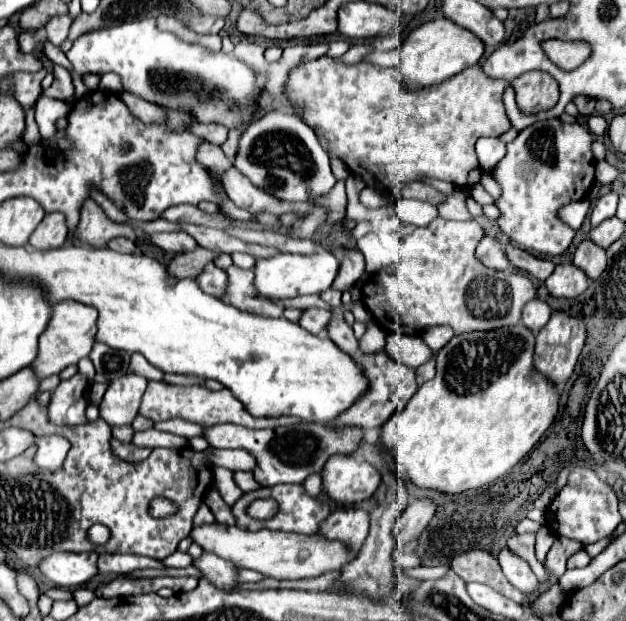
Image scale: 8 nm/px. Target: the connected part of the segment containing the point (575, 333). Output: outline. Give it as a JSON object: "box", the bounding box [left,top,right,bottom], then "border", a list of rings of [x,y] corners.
{"box":[534,312,586,386],"border":[[[554,312],[548,324],[536,336],[536,354],[534,354],[536,370],[548,376],[556,386],[562,386],[572,376],[578,356],[584,348],[584,342],[586,342],[586,324],[580,318],[570,316],[568,312]]]}

